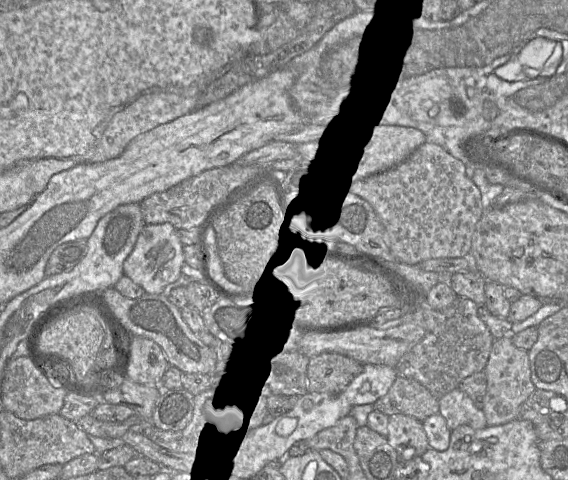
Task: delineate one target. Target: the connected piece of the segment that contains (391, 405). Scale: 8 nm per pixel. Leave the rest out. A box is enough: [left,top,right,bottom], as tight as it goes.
[373,375,439,422]

